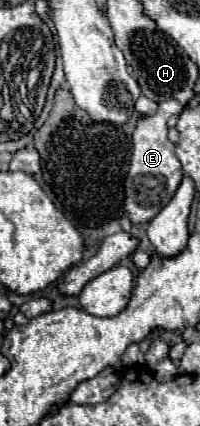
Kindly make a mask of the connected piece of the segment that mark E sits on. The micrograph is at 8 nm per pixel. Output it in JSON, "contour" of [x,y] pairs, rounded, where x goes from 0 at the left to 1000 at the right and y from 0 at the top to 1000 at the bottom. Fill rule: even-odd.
{"contour":[[[870,232],[800,242],[780,270],[700,275],[680,303],[660,312],[660,378],[640,397],[640,415],[620,425],[620,495],[650,509],[660,528],[740,523],[820,481],[860,467],[870,448],[910,425],[910,392],[870,359],[870,340],[840,326],[840,275],[900,265],[910,246]]]}

